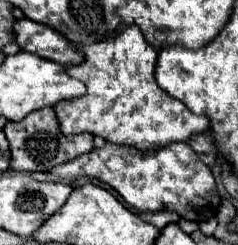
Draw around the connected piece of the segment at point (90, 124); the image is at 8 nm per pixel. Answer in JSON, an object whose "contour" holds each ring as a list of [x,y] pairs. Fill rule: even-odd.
{"contour":[[[137,26],[125,28],[121,34],[117,34],[111,40],[95,42],[89,46],[79,46],[79,50],[83,54],[83,62],[77,66],[67,66],[65,70],[69,76],[81,80],[87,86],[87,92],[79,98],[61,100],[53,106],[57,120],[59,120],[59,130],[63,134],[89,132],[89,134],[101,136],[113,144],[125,144],[125,146],[133,146],[137,150],[155,150],[155,148],[161,148],[171,142],[185,142],[193,134],[201,134],[201,132],[209,130],[209,120],[205,116],[193,114],[185,104],[171,98],[157,86],[157,82],[155,82],[157,52],[155,52],[155,48],[151,48],[145,42],[145,38]]]}

